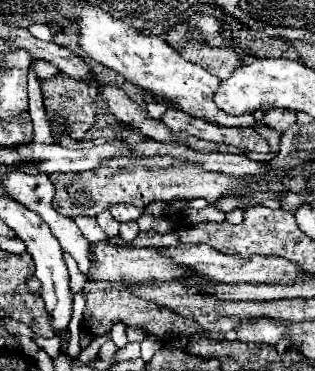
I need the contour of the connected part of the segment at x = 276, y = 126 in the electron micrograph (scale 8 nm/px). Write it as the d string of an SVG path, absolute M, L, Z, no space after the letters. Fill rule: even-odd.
M270 108L264 116L264 124L276 132L286 132L296 122L296 112L286 108Z

